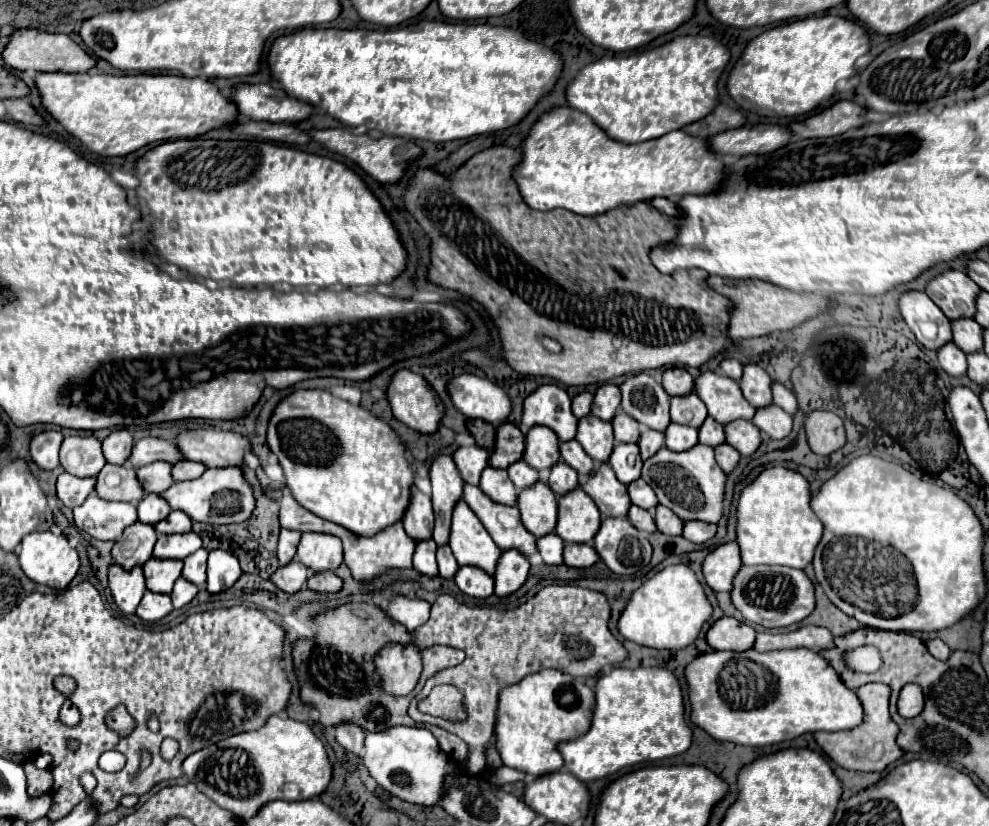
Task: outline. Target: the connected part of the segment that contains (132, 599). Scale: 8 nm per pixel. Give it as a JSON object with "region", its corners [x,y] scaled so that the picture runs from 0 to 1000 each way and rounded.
{"region":[[[111,683],[109,702],[111,702],[111,714],[113,714],[113,722],[119,731],[119,736],[125,743],[135,743],[138,734],[142,731],[142,726],[148,717],[144,688],[127,690],[121,683]]]}

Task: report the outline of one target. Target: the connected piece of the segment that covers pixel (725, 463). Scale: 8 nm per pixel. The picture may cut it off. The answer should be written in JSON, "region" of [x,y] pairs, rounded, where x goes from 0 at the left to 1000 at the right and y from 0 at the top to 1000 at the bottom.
{"region":[[[726,538],[726,540],[722,542],[722,550],[724,550],[726,564],[728,564],[734,574],[740,571],[740,567],[746,562],[746,554],[748,554],[748,550],[746,550],[740,540],[736,540],[736,538]]]}

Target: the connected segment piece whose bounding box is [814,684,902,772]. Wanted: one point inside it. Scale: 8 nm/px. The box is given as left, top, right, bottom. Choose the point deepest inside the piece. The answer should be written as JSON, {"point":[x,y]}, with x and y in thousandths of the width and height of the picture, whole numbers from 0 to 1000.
{"point":[881,903]}

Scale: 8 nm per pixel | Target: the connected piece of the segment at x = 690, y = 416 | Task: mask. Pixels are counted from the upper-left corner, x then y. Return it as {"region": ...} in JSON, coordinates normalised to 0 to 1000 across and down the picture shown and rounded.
{"region":[[[698,475],[694,479],[677,482],[677,504],[679,504],[679,511],[708,518],[712,506],[716,504],[716,499],[714,499],[712,487],[702,475]]]}

